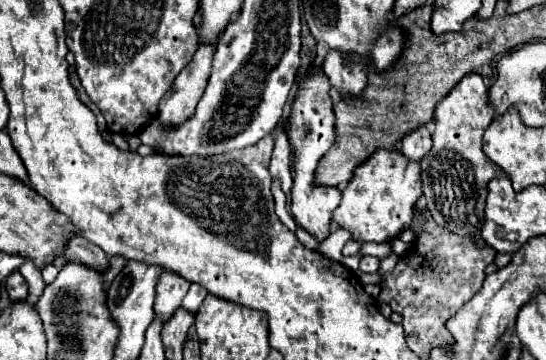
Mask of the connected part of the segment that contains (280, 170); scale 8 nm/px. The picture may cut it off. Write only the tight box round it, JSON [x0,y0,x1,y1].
[269,133,291,193]

